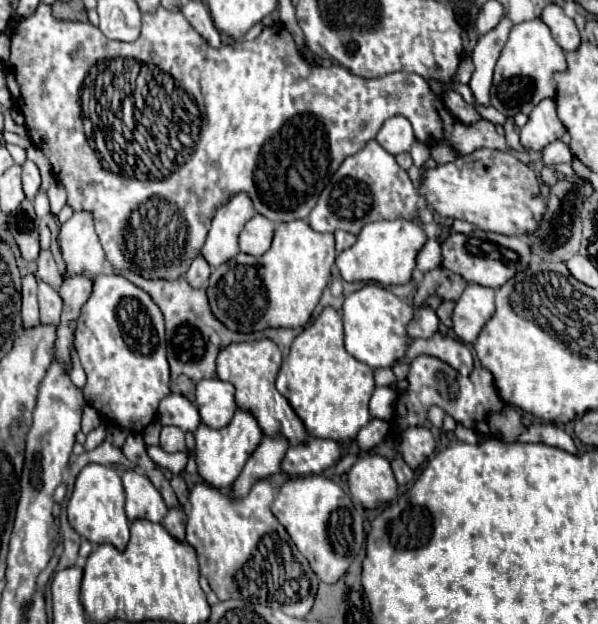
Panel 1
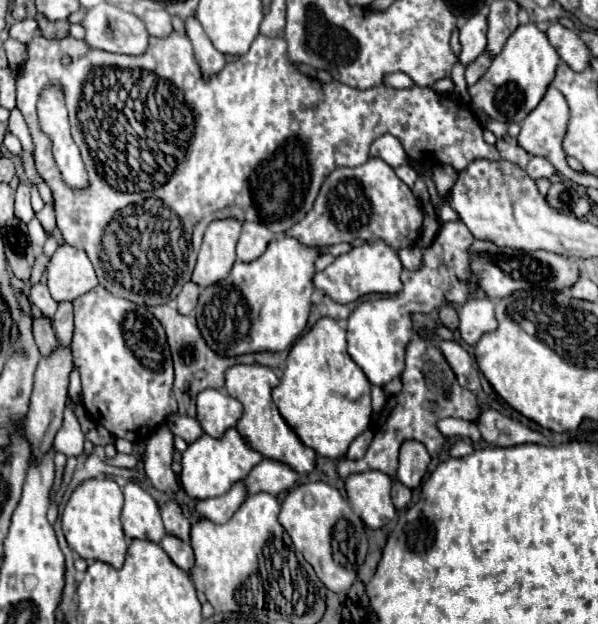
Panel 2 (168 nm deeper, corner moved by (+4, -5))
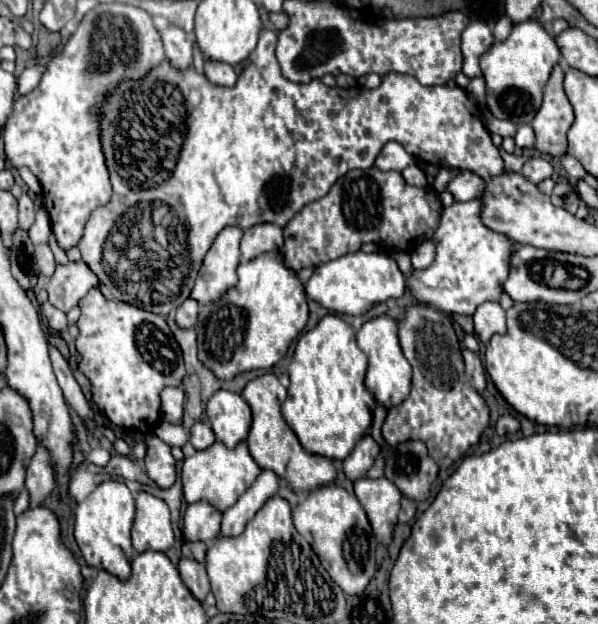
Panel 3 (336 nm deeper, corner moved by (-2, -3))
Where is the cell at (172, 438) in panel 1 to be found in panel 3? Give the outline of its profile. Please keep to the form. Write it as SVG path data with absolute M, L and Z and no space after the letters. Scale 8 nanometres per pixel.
M145 436L147 456L145 456L145 472L159 488L171 488L175 484L175 458L171 456L171 446L159 440L157 436Z

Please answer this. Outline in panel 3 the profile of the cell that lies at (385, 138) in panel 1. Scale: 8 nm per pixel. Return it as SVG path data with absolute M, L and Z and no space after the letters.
M387 142L383 150L379 152L375 166L379 170L403 170L405 166L413 164L415 158L405 152L405 148L399 142Z

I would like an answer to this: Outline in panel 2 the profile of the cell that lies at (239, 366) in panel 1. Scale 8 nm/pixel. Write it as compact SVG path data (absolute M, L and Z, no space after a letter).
M235 364L225 372L225 390L243 404L243 414L237 422L239 434L265 458L273 458L289 464L299 474L307 474L315 468L315 450L305 446L293 428L283 420L277 406L271 400L271 390L279 384L279 378L269 366L263 364Z

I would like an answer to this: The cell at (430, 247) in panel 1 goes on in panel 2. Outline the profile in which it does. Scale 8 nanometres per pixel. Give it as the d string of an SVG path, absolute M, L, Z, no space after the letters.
M409 246L399 250L399 258L407 270L419 270L423 266L423 250L419 246Z

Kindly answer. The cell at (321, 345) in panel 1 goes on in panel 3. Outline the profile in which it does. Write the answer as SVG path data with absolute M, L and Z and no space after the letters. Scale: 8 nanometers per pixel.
M327 314L313 330L299 338L287 372L291 386L281 412L301 446L307 454L319 454L329 460L347 458L355 444L371 434L373 410L377 406L363 382L367 356L357 346L353 328L339 316Z

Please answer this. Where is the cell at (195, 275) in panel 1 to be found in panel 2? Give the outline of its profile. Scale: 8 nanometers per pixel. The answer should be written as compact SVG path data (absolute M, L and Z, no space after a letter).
M195 282L183 284L183 288L177 296L177 310L181 314L191 314L197 306L197 298L199 298L199 286Z

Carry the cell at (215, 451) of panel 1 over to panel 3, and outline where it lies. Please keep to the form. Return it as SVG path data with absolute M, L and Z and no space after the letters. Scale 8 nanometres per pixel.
M215 442L207 450L199 450L193 456L185 458L183 468L181 468L183 496L185 496L187 504L195 504L195 502L203 500L203 502L209 502L211 506L215 506L219 512L225 512L255 482L255 478L259 474L261 474L261 468L251 458L245 442L241 442L233 450L229 450L221 442Z

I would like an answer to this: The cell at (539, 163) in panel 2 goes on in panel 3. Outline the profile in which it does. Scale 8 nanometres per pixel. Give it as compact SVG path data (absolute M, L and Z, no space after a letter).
M535 156L535 158L529 158L529 160L523 164L521 174L525 176L525 180L529 180L529 182L533 182L533 184L539 184L541 180L551 178L553 166L551 166L547 160Z

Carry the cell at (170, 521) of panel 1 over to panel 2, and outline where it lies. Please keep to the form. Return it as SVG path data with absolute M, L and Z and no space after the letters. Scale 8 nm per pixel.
M165 534L165 538L161 540L161 548L169 554L169 558L183 570L189 572L189 568L193 566L193 548L189 542L173 536L173 534Z

